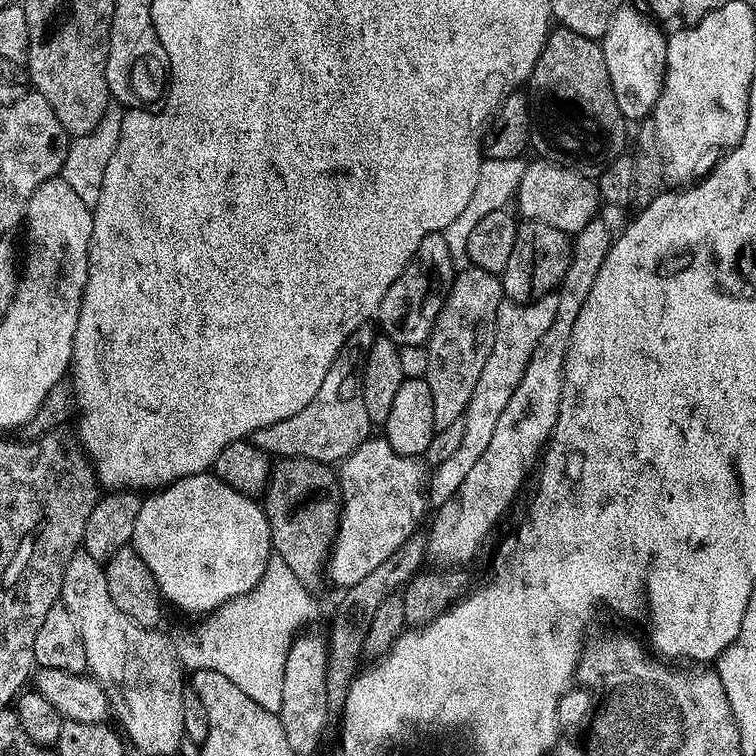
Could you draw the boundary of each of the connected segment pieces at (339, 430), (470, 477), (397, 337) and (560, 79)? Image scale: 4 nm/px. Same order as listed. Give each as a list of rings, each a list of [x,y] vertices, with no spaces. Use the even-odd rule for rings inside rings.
[[[329,370],[318,394],[314,394],[310,406],[306,406],[304,410],[282,422],[274,422],[262,430],[253,432],[250,437],[252,444],[261,448],[263,452],[267,452],[272,458],[301,456],[302,458],[314,458],[318,462],[330,465],[335,465],[346,459],[354,450],[358,450],[358,446],[362,446],[362,442],[373,435],[374,426],[370,418],[364,418],[364,416],[362,418],[352,416],[348,420],[338,418],[338,414],[344,412],[346,406],[340,404],[342,402],[340,384],[336,384],[332,378],[334,378],[334,372]]]
[[[603,218],[592,220],[575,233],[571,241],[570,266],[566,266],[566,274],[560,279],[558,314],[554,314],[553,324],[546,334],[542,334],[534,354],[530,354],[526,374],[522,374],[518,390],[514,390],[506,410],[502,410],[502,418],[498,418],[498,427],[486,450],[482,450],[482,458],[478,458],[452,496],[439,505],[440,513],[427,529],[428,551],[432,556],[436,555],[440,562],[452,566],[469,563],[467,560],[483,546],[488,531],[499,522],[500,515],[515,502],[528,467],[537,463],[542,449],[547,445],[548,437],[558,422],[564,363],[568,357],[568,347],[572,345],[574,322],[578,322],[578,310],[582,310],[582,302],[586,302],[590,290],[594,290],[594,278],[598,278],[598,270],[602,270],[602,262],[606,262],[613,239],[614,232],[608,229]]]
[[[435,232],[424,236],[406,270],[394,278],[394,286],[386,290],[386,298],[382,298],[378,313],[378,328],[398,345],[423,345],[432,333],[432,325],[436,316],[444,308],[444,300],[452,289],[452,279],[458,269],[450,258],[450,246],[446,242],[444,232]]]
[[[563,26],[553,27],[542,54],[538,54],[538,62],[534,62],[534,70],[528,73],[526,95],[532,109],[530,148],[539,159],[596,178],[610,162],[625,155],[624,143],[630,140],[629,125],[614,99],[600,40],[574,34],[574,30]]]

